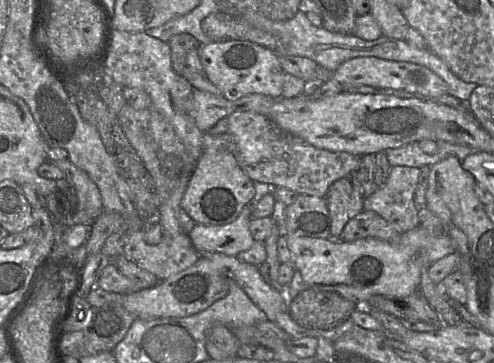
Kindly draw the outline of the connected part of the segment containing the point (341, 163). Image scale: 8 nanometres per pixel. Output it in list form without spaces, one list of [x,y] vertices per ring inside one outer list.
[[[238,111],[227,118],[228,133],[235,138],[237,145],[236,161],[252,181],[286,188],[298,194],[325,198],[335,181],[356,173],[360,167],[362,156],[316,148],[284,131],[266,115]]]

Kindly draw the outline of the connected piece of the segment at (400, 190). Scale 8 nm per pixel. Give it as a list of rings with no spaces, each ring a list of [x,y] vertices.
[[[392,167],[386,184],[364,198],[364,210],[379,214],[400,233],[419,226],[414,198],[420,174],[420,168]]]

